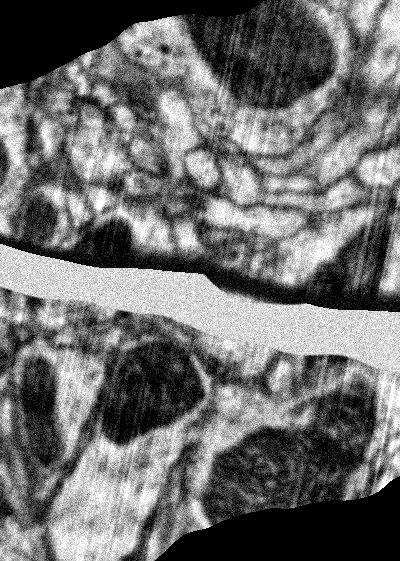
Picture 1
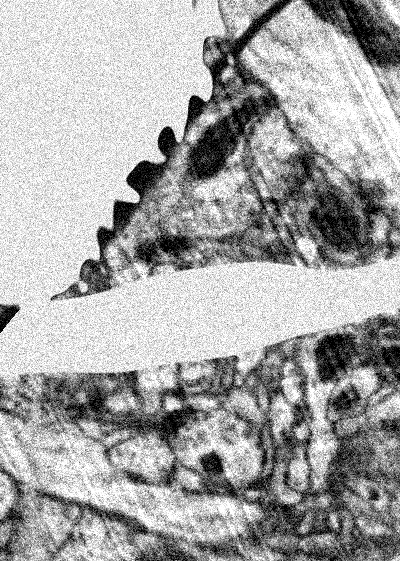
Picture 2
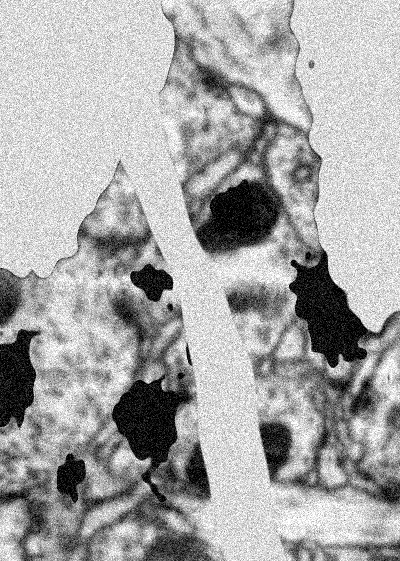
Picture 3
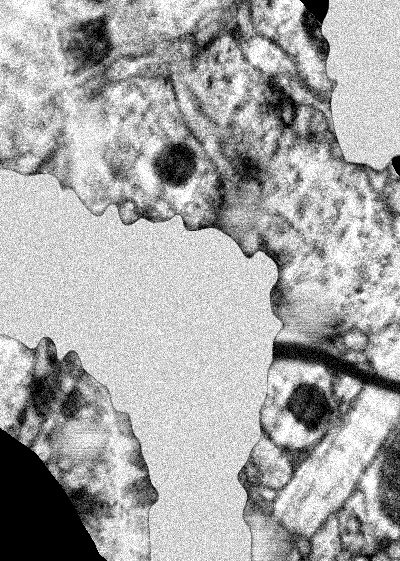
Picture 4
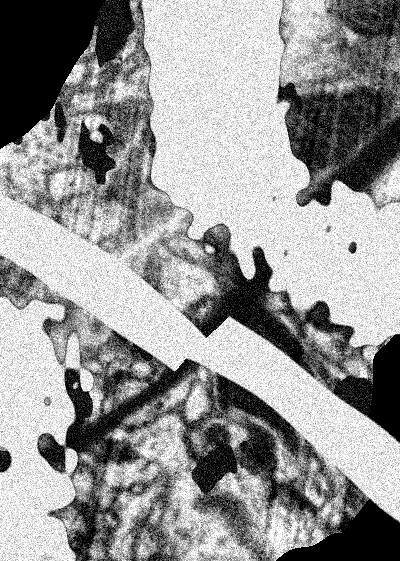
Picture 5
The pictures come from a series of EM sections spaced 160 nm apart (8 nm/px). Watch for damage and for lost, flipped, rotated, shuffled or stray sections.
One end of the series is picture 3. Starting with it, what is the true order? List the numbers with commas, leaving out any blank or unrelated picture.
3, 4, 2, 5, 1

